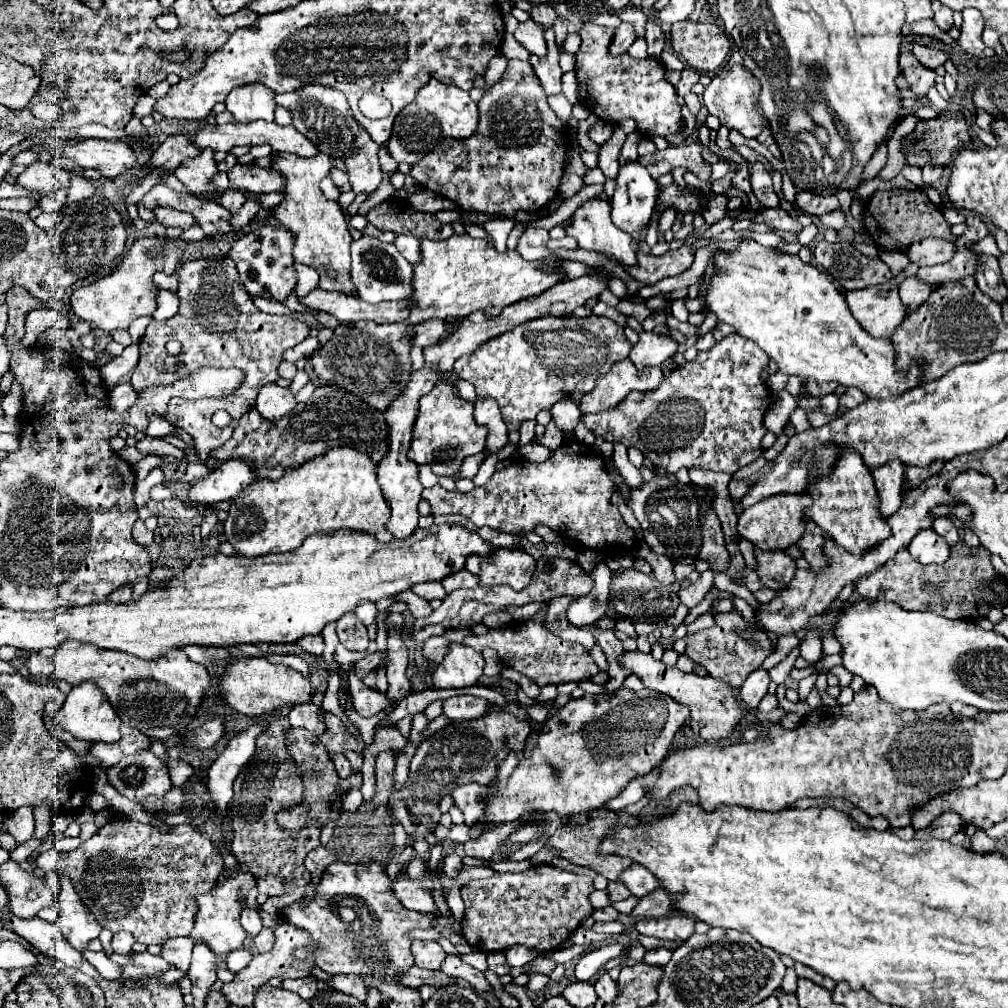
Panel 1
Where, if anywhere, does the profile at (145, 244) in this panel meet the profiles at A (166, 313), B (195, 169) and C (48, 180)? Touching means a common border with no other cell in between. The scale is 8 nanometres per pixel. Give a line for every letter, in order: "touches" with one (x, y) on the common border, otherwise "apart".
A: touches (157, 303)
B: apart
C: apart

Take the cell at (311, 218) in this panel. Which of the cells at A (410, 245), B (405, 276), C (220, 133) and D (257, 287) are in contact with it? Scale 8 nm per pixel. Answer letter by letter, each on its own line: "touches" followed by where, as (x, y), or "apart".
A: apart
B: touches (349, 268)
C: touches (296, 154)
D: touches (292, 254)

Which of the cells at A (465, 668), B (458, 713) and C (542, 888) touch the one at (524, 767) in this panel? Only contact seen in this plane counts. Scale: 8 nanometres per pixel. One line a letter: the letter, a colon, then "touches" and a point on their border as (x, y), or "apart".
A: apart
B: apart
C: apart

